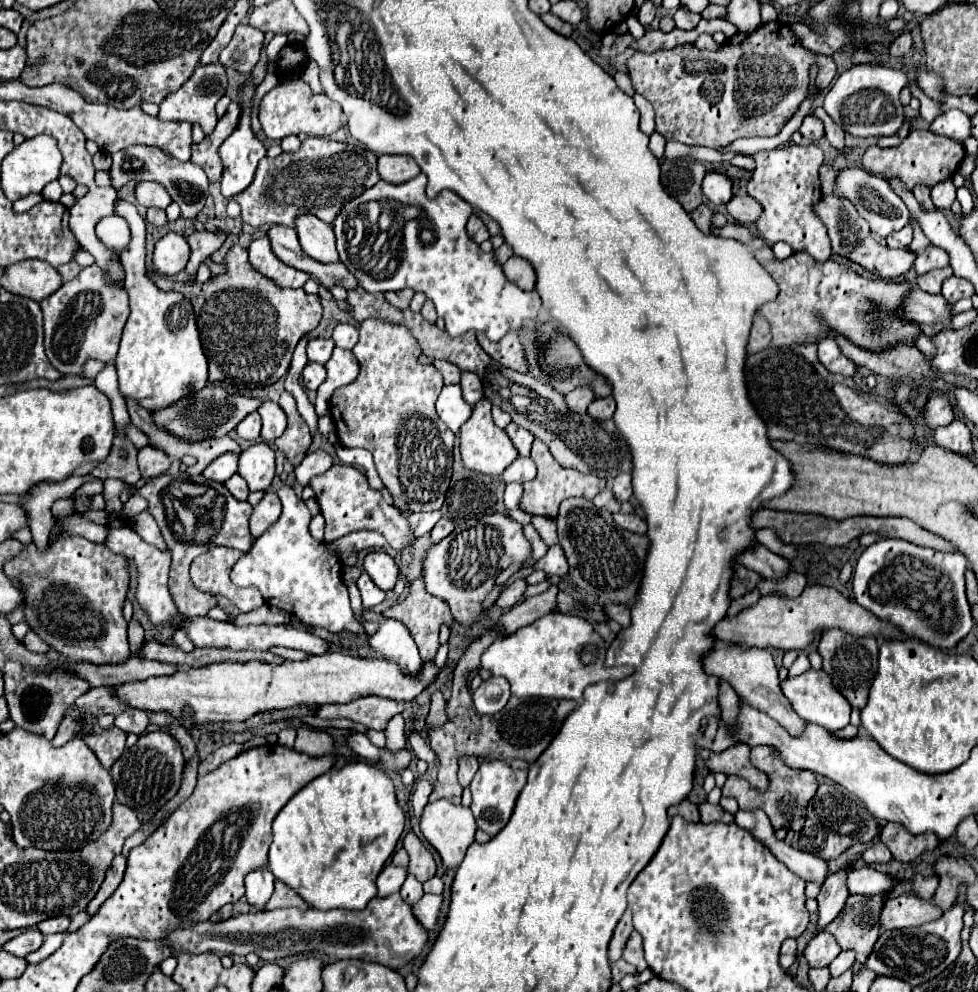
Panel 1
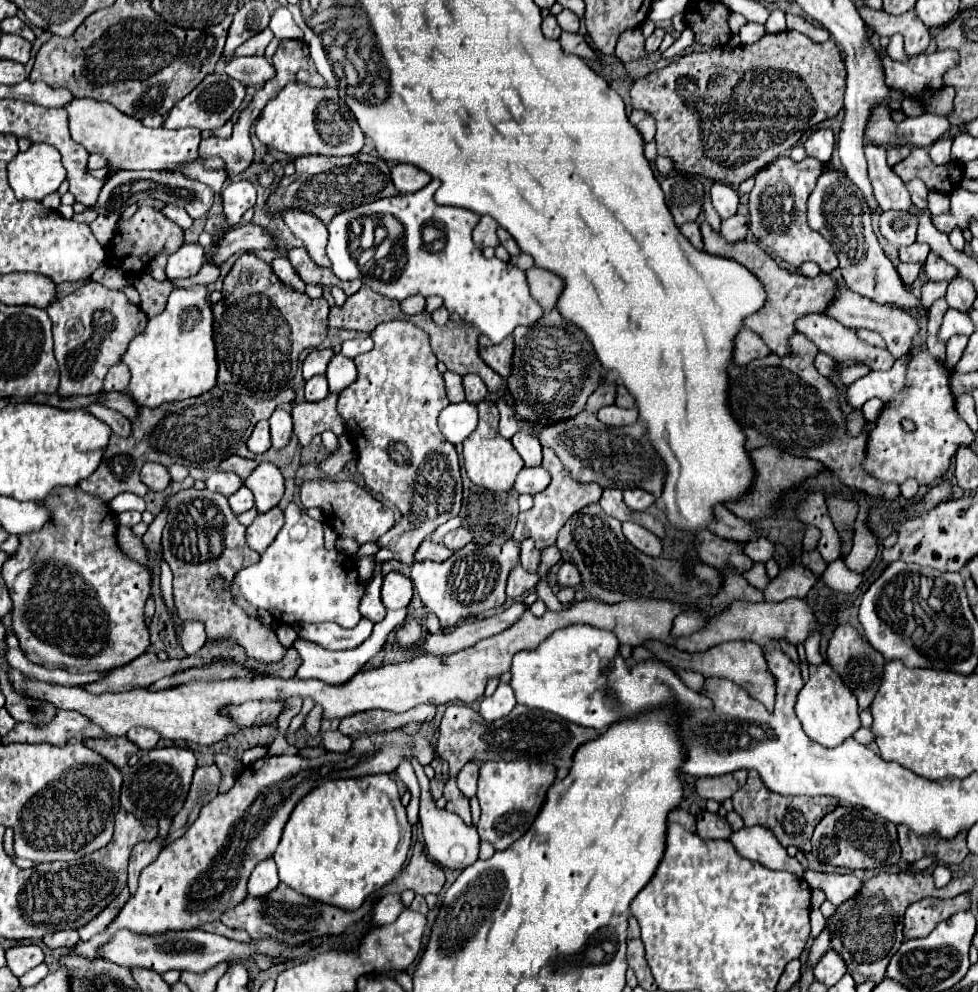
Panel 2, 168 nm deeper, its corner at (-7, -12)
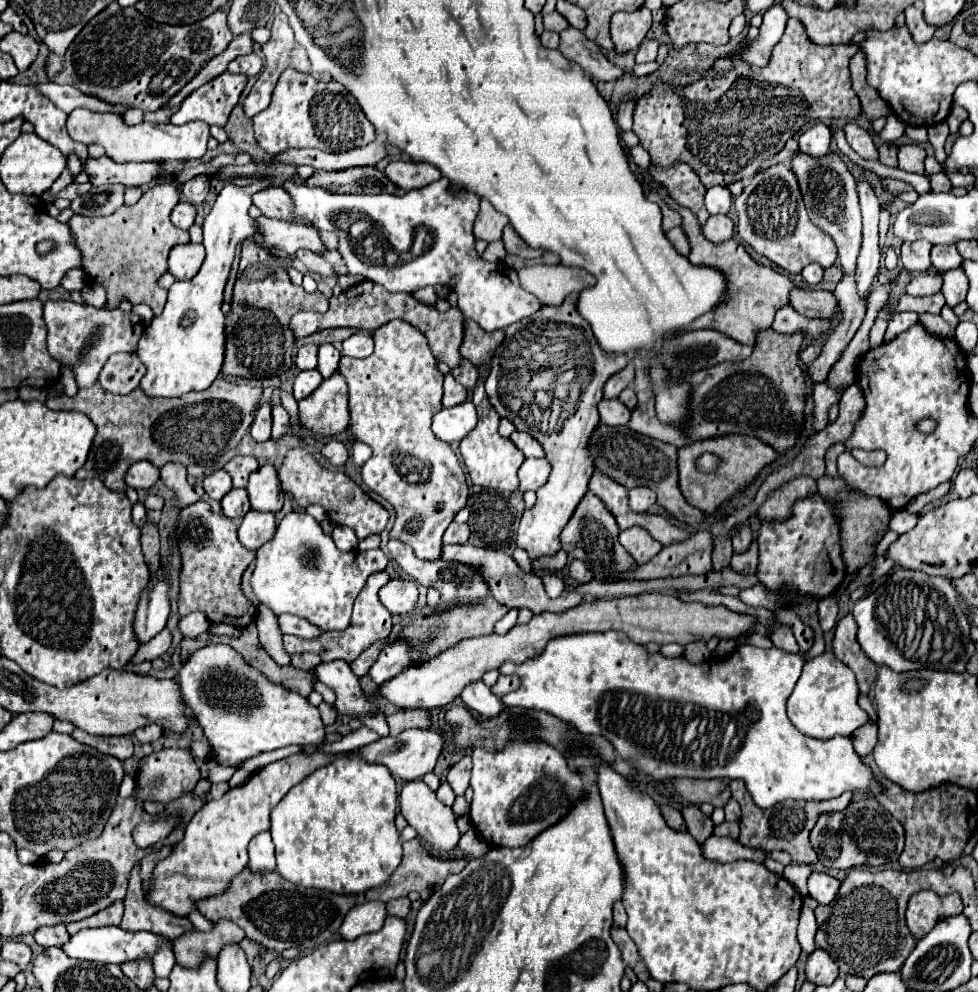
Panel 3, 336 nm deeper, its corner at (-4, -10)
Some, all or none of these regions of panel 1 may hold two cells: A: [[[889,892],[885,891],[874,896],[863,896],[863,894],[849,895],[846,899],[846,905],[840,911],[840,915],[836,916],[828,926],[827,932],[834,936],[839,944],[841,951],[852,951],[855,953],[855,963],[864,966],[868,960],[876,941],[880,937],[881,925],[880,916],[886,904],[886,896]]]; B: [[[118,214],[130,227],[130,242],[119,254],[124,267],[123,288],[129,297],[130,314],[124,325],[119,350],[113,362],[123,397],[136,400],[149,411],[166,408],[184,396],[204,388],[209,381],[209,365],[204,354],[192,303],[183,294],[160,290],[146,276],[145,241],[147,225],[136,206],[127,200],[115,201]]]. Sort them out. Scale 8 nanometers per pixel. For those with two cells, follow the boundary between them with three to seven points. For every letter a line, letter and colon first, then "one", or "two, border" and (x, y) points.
A: one
B: one

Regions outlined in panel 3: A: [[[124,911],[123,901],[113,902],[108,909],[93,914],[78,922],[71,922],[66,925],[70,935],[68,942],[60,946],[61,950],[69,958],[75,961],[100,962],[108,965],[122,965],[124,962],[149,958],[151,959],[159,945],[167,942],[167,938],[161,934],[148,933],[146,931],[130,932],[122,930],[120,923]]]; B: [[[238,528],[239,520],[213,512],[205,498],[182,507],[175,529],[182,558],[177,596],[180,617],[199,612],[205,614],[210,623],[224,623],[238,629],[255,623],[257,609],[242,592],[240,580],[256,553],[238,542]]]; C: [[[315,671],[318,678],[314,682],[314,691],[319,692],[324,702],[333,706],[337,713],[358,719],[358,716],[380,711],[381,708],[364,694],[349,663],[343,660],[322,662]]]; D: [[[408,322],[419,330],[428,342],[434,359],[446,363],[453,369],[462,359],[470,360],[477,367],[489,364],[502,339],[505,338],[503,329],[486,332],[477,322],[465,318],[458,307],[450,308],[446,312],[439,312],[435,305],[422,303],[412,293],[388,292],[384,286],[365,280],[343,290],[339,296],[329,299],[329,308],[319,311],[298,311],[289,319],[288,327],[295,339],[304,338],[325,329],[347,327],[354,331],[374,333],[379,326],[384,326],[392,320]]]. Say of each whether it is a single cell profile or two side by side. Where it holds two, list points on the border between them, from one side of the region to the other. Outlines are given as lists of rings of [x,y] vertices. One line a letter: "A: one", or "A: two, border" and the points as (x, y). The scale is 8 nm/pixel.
A: two, border (119, 927), (117, 925), (88, 927), (79, 929), (71, 934)
B: one
C: two, border (316, 679), (325, 683), (334, 693), (333, 706)
D: two, border (465, 318), (463, 320), (462, 338), (458, 348), (463, 358)

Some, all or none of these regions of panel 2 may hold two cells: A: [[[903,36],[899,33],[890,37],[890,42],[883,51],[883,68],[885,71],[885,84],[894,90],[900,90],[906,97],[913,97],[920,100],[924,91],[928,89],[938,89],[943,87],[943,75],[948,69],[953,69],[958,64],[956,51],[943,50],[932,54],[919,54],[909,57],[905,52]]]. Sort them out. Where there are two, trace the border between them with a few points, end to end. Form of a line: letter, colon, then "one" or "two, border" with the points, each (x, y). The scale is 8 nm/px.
A: two, border (883, 54), (896, 61), (903, 62), (909, 57)

